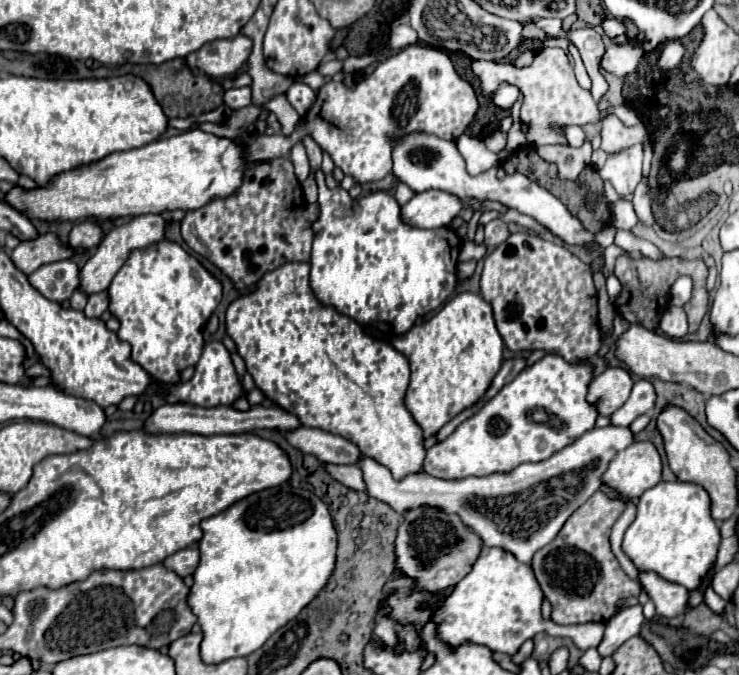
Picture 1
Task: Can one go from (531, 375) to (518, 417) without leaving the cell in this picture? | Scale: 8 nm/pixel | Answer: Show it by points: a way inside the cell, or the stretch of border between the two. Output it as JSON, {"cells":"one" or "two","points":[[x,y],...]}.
{"cells":"one","points":[[532,385],[522,402]]}

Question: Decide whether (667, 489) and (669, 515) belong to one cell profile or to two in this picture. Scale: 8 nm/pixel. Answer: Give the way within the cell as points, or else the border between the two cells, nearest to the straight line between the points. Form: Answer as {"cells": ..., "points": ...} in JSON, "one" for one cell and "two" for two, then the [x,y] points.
{"cells":"one","points":[[672,501]]}

